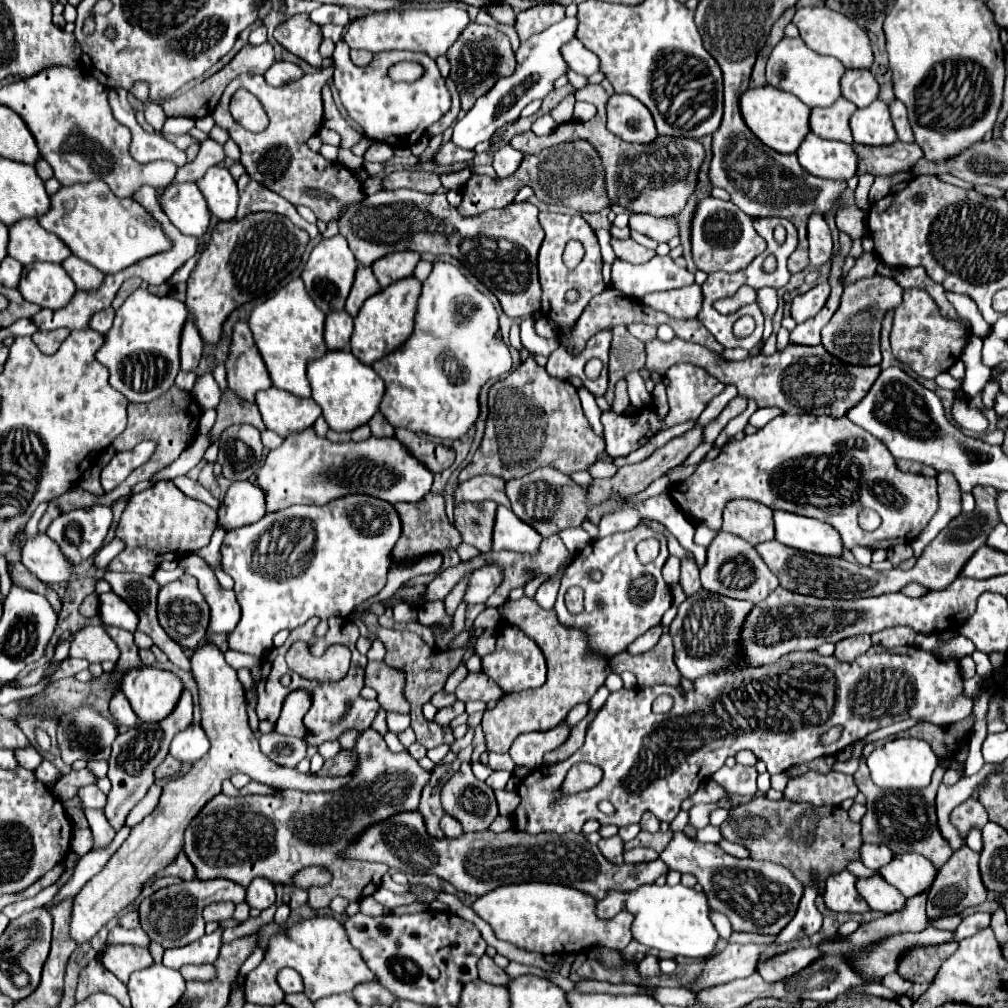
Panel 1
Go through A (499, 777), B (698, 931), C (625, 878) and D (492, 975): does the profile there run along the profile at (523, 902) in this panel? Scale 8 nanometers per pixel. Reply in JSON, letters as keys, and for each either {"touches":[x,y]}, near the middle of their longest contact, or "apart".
{"A":"apart","B":{"touches":[615,915]},"C":{"touches":[541,882]},"D":"apart"}

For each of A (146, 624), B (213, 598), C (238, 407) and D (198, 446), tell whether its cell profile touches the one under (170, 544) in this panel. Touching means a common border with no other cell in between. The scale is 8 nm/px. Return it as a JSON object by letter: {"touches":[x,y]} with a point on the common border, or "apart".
{"A":{"touches":[129,572]},"B":{"touches":[184,557]},"C":"apart","D":{"touches":[162,480]}}

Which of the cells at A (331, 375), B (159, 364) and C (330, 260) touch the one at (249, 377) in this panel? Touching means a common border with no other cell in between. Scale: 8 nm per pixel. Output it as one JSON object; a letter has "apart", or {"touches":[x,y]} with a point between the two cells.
{"A":"apart","B":"apart","C":"apart"}

